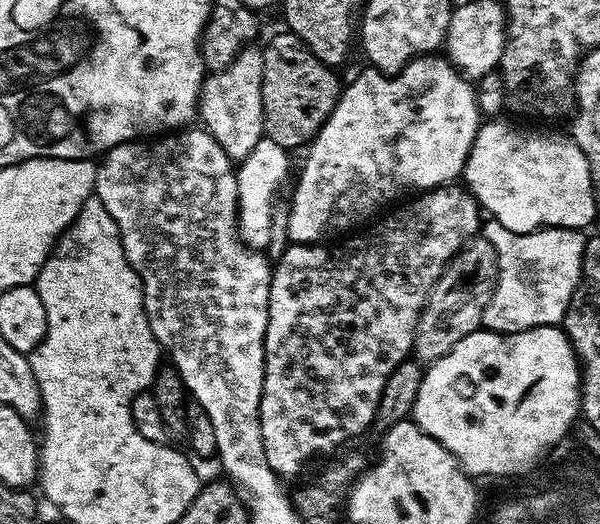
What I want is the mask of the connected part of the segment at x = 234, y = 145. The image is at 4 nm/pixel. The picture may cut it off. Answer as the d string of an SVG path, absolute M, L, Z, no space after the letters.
M246 46L241 49L224 70L209 73L198 91L197 115L201 123L232 162L241 162L252 154L252 146L264 138L262 130L262 79L264 58L262 48Z

